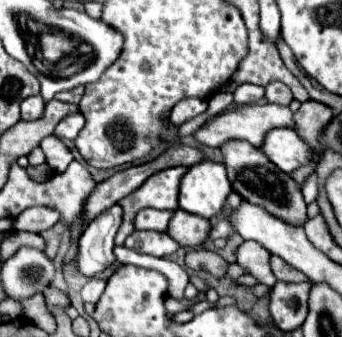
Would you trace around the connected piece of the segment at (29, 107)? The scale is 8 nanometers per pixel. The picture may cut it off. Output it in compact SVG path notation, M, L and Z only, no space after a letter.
M41 95L27 97L27 99L21 103L21 119L23 119L23 121L41 119L41 117L43 117L43 111L45 111L45 99L43 99Z

